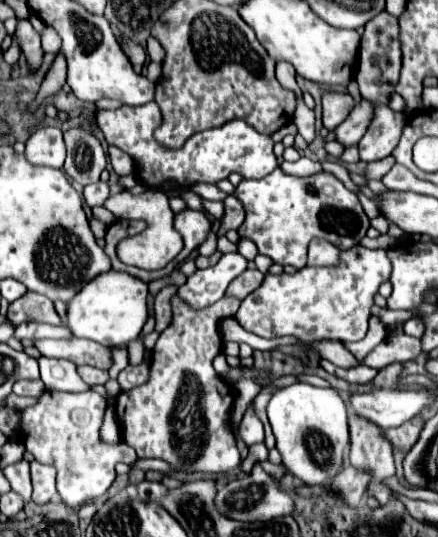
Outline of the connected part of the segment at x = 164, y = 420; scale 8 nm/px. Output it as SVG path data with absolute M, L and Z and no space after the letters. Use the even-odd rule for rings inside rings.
M174 296L174 318L152 350L148 382L122 392L116 402L124 442L136 450L138 458L162 458L176 470L206 474L228 472L240 464L234 434L224 424L234 402L234 388L212 366L214 356L222 352L218 324L234 316L238 306L236 298L222 298L210 308L192 310Z

